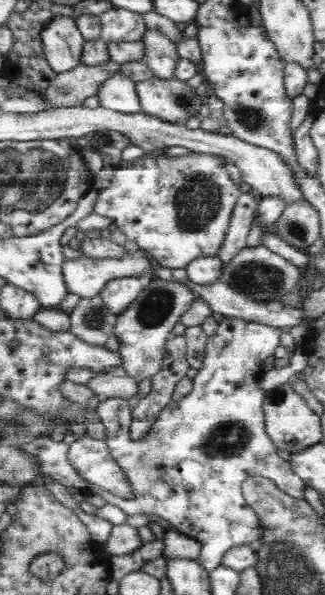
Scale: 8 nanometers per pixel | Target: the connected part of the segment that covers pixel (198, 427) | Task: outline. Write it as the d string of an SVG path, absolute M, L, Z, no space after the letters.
M224 316L219 322L216 334L209 337L204 366L193 378L193 389L188 396L179 401L172 401L159 414L158 420L152 425L148 434L138 439L130 438L130 426L132 425L132 408L128 406L126 398L109 398L101 401L98 415L107 430L105 441L110 448L118 465L126 472L134 487L134 498L120 498L116 494L110 494L108 490L99 485L86 483L75 470L69 460L69 445L54 436L40 435L31 443L19 444L24 453L36 456L42 473L48 475L60 485L68 488L78 488L87 495L100 495L106 503L120 507L128 516L156 515L170 523L180 533L202 543L201 556L197 561L206 570L212 572L224 565L224 558L234 547L250 544L256 540L262 540L262 519L258 512L245 501L242 491L242 482L246 478L260 476L272 480L277 488L286 492L289 496L306 501L305 480L294 472L290 461L278 456L277 446L274 444L265 421L265 388L261 387L261 380L265 374L262 370L262 362L270 358L280 346L281 328L260 326L254 322L248 322L242 318Z

